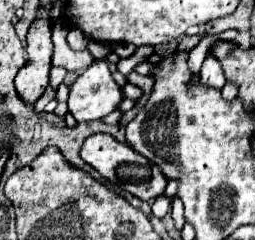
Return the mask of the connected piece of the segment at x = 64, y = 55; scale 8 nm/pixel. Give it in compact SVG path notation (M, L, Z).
M58 20L52 30L52 42L54 42L54 52L52 52L52 66L62 66L67 71L82 71L89 67L94 58L88 49L84 51L74 51L68 48L67 35L69 28Z

